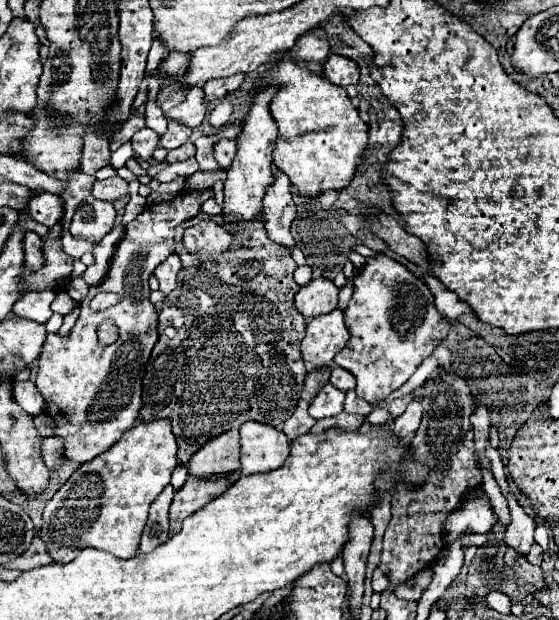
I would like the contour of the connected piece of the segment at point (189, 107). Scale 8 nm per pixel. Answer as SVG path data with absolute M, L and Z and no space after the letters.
M193 87L189 89L183 103L179 103L177 107L165 113L165 119L179 121L181 125L187 125L187 127L197 127L201 125L205 115L207 115L207 105L203 101L203 91L199 87Z

